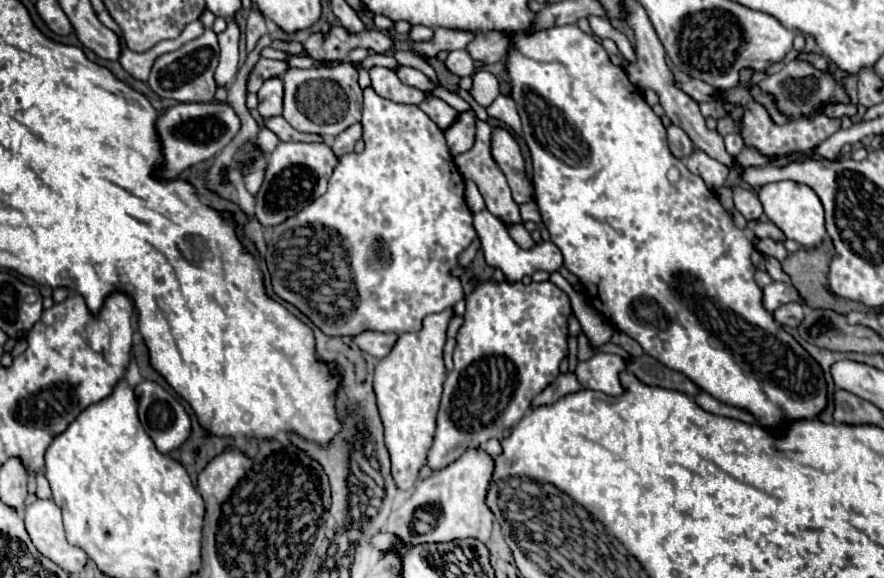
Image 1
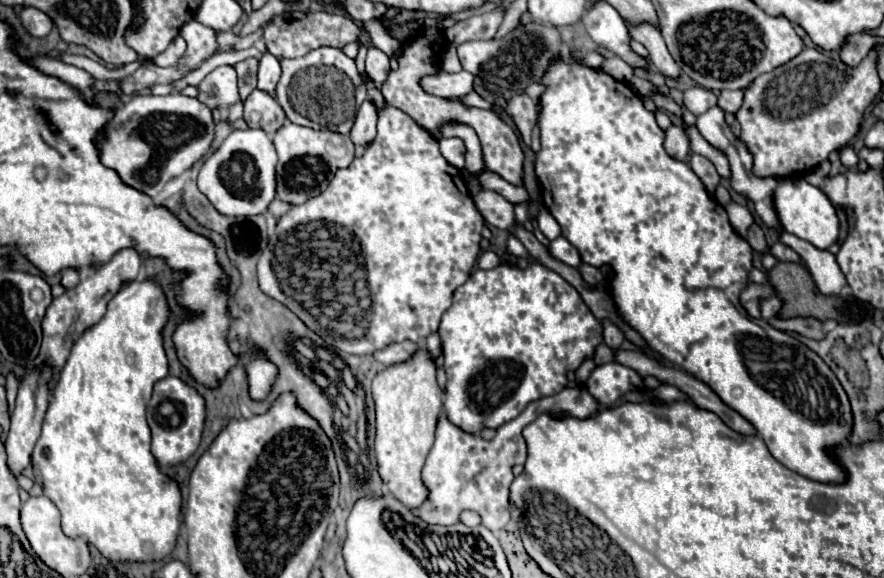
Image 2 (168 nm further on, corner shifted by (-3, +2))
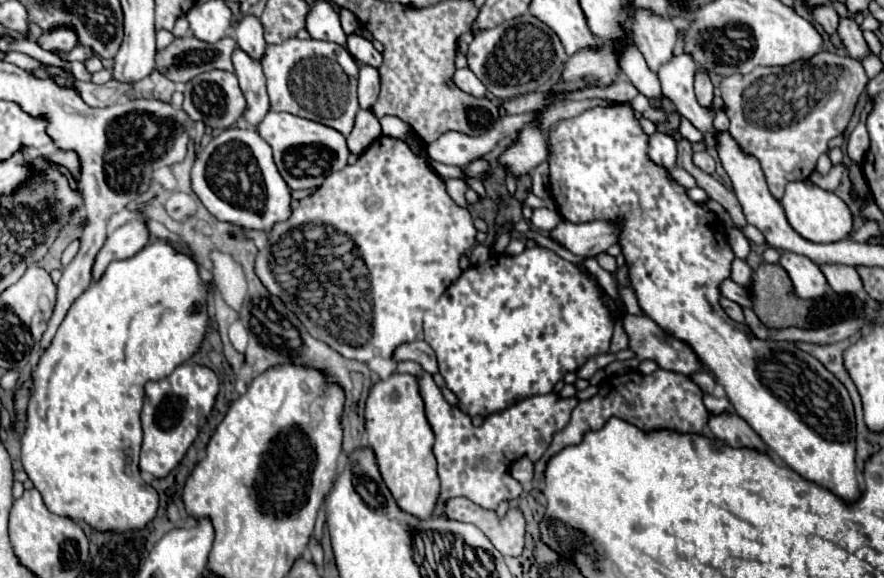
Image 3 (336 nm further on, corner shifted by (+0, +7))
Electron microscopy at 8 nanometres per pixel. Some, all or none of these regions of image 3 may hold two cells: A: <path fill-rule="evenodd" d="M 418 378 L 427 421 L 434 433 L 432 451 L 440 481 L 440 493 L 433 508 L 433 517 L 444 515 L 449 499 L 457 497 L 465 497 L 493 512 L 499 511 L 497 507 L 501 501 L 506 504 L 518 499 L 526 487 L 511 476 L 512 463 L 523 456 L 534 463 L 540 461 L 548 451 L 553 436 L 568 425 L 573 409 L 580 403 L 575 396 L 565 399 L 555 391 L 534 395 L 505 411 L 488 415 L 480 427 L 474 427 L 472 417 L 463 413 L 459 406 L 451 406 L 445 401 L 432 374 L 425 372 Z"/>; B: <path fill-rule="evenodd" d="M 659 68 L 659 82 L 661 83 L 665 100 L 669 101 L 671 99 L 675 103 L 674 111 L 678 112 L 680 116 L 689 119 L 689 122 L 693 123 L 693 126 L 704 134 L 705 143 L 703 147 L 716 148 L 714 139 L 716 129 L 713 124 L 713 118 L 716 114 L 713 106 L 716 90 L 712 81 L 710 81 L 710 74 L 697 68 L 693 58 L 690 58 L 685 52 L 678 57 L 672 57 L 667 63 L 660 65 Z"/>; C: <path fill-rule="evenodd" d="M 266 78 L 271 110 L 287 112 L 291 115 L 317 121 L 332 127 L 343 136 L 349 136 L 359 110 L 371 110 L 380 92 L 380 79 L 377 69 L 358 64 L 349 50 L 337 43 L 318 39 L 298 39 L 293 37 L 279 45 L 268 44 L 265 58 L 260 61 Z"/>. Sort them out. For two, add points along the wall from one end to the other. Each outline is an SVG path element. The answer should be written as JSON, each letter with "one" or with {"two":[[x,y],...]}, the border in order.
{"A":"one","B":{"two":[[698,68],[693,79],[695,98],[704,107],[713,110]]},"C":{"two":[[360,64],[357,70],[357,102],[360,109]]}}

